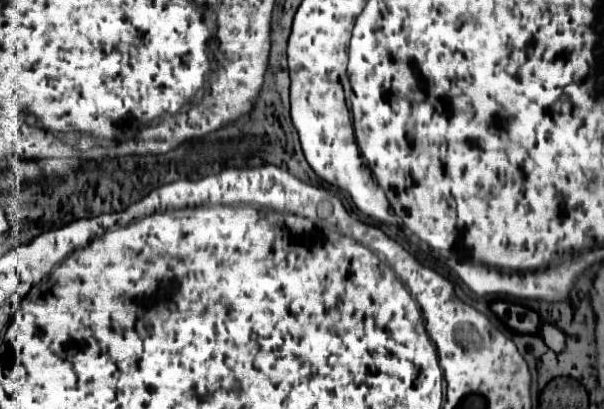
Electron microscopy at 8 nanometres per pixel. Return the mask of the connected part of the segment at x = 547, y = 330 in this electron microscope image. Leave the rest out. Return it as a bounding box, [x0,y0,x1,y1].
[540,323,566,353]

